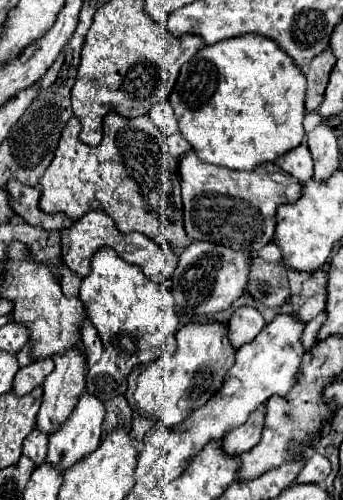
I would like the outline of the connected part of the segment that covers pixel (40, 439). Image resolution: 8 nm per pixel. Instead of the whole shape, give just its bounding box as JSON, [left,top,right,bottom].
[22,430,48,466]

